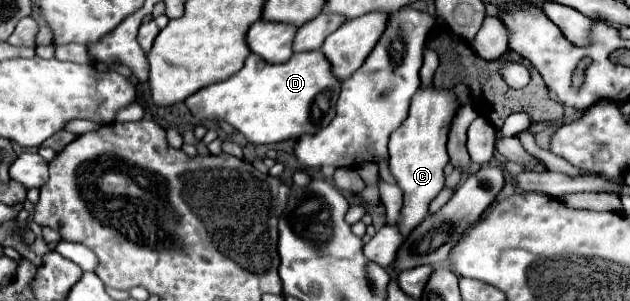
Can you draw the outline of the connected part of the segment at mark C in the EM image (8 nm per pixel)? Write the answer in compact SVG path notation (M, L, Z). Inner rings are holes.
M434 85L418 89L412 97L408 117L390 137L388 165L398 187L404 191L404 207L398 219L398 227L404 237L418 223L424 221L424 217L428 215L430 201L444 187L444 167L450 161L446 153L446 141L448 141L452 119L456 117L458 109L460 109L460 101L452 93L452 89L434 89Z

